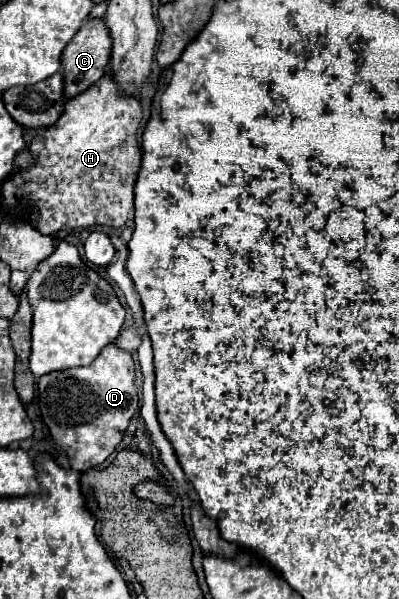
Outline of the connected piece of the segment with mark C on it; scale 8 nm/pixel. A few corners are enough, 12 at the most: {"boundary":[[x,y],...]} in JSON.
{"boundary":[[87,19],[63,49],[63,97],[105,75],[111,37]]}

